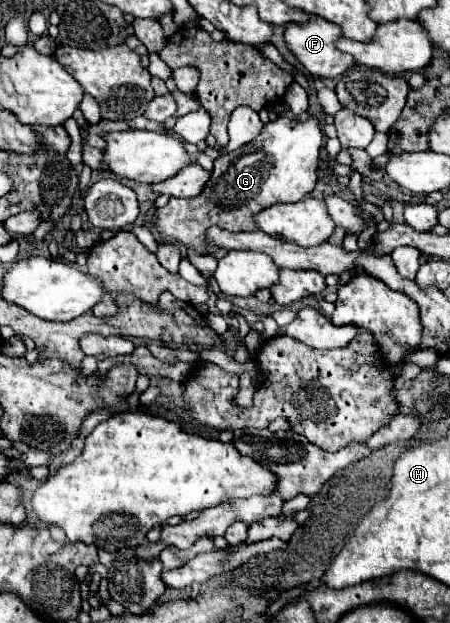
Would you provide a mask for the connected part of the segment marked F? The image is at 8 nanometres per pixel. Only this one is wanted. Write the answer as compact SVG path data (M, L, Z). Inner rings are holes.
M312 16L310 22L306 22L306 24L286 24L286 34L284 34L284 40L286 40L290 52L316 78L336 78L340 74L344 74L346 70L354 68L354 56L344 54L336 48L336 42L340 38L342 38L342 30L336 24L326 22L318 16Z

